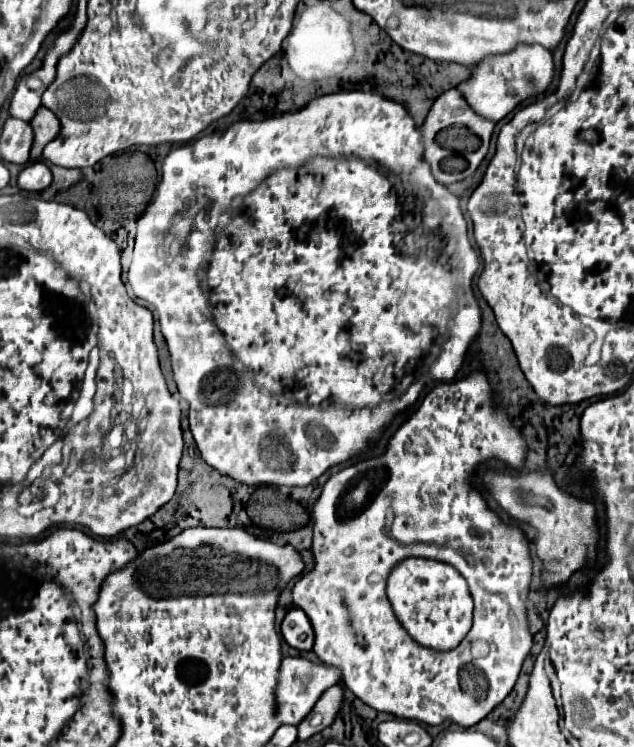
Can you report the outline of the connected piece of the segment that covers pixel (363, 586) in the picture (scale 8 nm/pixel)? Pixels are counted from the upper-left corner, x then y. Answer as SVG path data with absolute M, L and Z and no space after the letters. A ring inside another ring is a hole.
M473 372L471 376L463 378L463 380L455 380L455 382L447 382L447 384L439 384L435 386L425 398L423 398L423 404L419 410L415 410L411 414L411 418L395 432L395 436L389 440L389 446L387 446L387 452L381 454L381 456L373 456L373 458L367 458L367 460L361 460L353 466L347 466L343 468L341 472L333 474L327 484L323 486L323 494L317 498L317 502L313 504L311 508L311 520L313 520L313 556L315 556L315 568L307 574L303 574L297 584L293 586L293 604L297 608L301 608L309 618L311 618L311 624L313 624L313 630L315 630L315 646L313 646L313 652L317 654L317 658L325 664L331 664L331 666L337 666L341 668L343 672L343 682L345 686L359 698L363 700L367 706L379 710L379 712L389 712L397 718L405 718L405 720L415 720L415 722L423 722L423 724L431 724L431 726L437 726L437 724L443 724L445 720L451 720L459 726L465 726L465 728L471 728L475 726L479 720L483 720L497 704L501 704L505 700L505 696L513 690L515 682L517 682L517 676L519 676L519 670L521 670L521 664L525 660L525 656L529 654L531 650L531 644L533 644L533 636L527 628L527 616L525 616L525 598L529 594L529 584L531 584L531 574L533 574L533 568L531 568L531 556L529 556L529 544L525 540L525 534L519 530L519 528L513 528L509 524L505 524L503 520L499 520L495 516L495 512L491 512L485 504L485 500L481 498L479 492L475 492L469 484L469 474L473 472L473 468L491 458L491 456L497 456L499 460L505 460L509 466L513 468L521 468L523 462L525 462L525 456L527 456L527 446L525 446L525 440L523 436L511 426L507 414L495 404L495 394L491 392L491 386L485 378L483 372ZM409 556L421 556L421 558L433 558L433 560L441 560L441 562L449 562L453 564L461 574L463 578L467 580L469 588L471 588L471 596L475 600L475 612L473 612L473 628L471 632L467 634L467 638L455 648L455 650L449 650L449 652L437 652L437 650L431 650L431 648L423 648L419 646L417 642L411 640L411 636L407 636L407 632L403 630L403 626L397 622L393 610L391 610L391 604L385 596L385 572L391 572L395 568L395 562L403 560L403 558L409 558Z

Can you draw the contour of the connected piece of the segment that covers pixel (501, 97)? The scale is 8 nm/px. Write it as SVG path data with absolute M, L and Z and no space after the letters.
M519 44L509 54L485 58L473 70L473 76L467 82L459 84L457 88L463 90L467 102L475 112L479 112L483 118L499 122L509 112L513 112L521 102L535 98L539 94L545 94L553 82L553 76L555 76L555 64L549 50L545 50L539 44L535 46Z

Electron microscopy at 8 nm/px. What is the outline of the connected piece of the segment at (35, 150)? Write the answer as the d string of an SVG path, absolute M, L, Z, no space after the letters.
M39 108L39 112L31 120L31 126L35 132L35 142L31 148L31 160L39 160L43 156L43 148L59 136L61 122L57 120L57 116L51 110Z

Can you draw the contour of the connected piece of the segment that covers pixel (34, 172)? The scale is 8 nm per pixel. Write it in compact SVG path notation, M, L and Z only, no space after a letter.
M35 162L35 164L29 164L21 174L19 174L19 188L23 190L29 190L29 192L41 192L45 190L49 184L51 184L53 176L51 176L51 170L45 162Z

